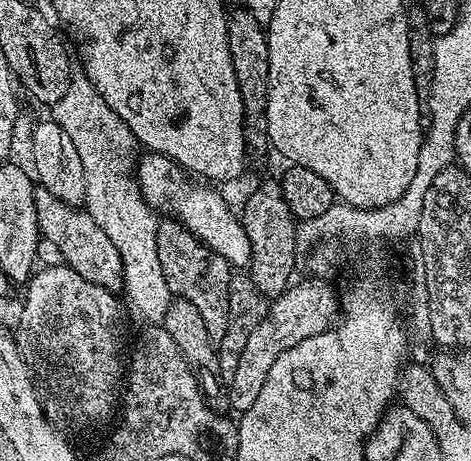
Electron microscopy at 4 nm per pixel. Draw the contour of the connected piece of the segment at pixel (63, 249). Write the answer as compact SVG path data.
M35 190L34 200L38 210L38 234L46 239L51 248L58 252L59 260L72 268L84 281L92 281L104 289L118 293L123 290L122 258L116 253L116 245L108 238L108 233L96 225L89 211L79 207L70 207L64 201L52 197L52 193Z

